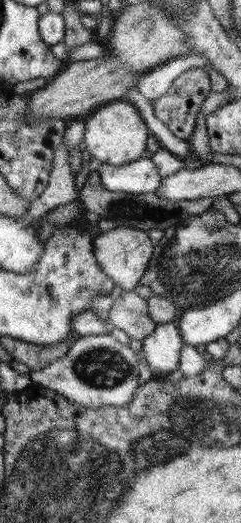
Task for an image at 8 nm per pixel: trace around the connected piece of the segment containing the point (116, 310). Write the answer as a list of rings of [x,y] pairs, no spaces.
[[[123,291],[109,311],[113,328],[123,330],[131,339],[145,339],[154,332],[157,322],[149,316],[148,301],[135,291]]]

